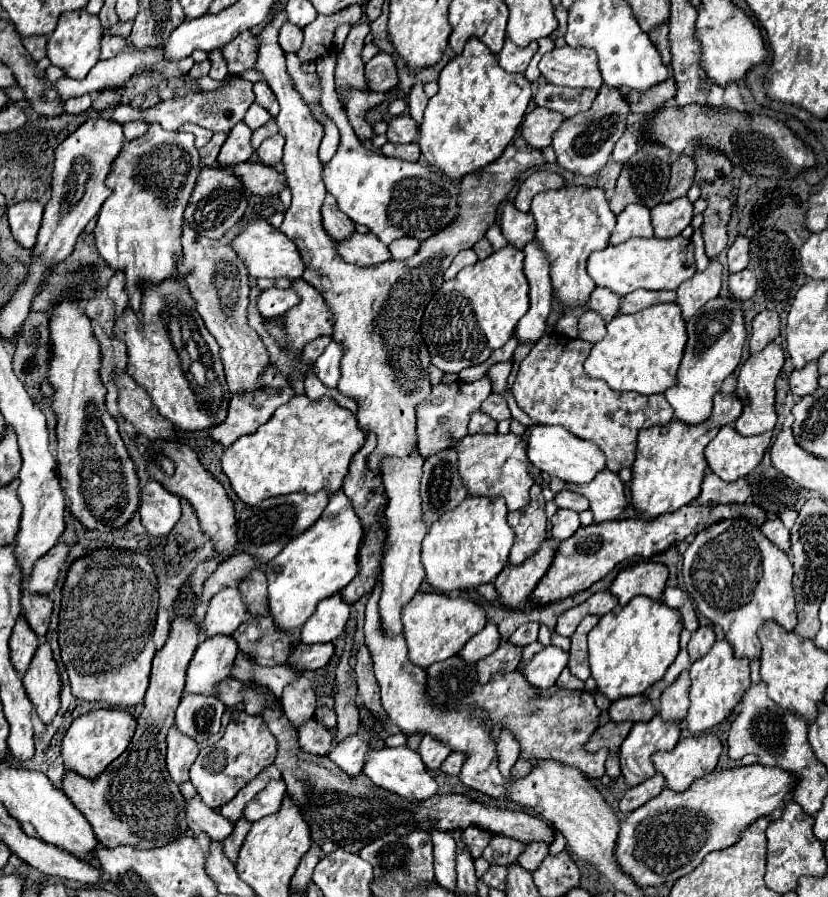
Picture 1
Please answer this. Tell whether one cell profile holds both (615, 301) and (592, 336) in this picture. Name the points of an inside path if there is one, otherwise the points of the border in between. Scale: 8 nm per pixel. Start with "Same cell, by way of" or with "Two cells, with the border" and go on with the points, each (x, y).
Two cells, with the border (581, 311), (594, 310), (595, 312), (601, 313), (602, 319), (605, 319), (606, 323)

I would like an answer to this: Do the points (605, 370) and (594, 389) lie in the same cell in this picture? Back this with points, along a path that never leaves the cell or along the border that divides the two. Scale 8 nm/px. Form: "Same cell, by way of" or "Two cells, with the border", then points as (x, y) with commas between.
Two cells, with the border (594, 345), (584, 363), (585, 372), (591, 378), (604, 380), (611, 390), (616, 390), (617, 392), (633, 391), (642, 395), (664, 393)

